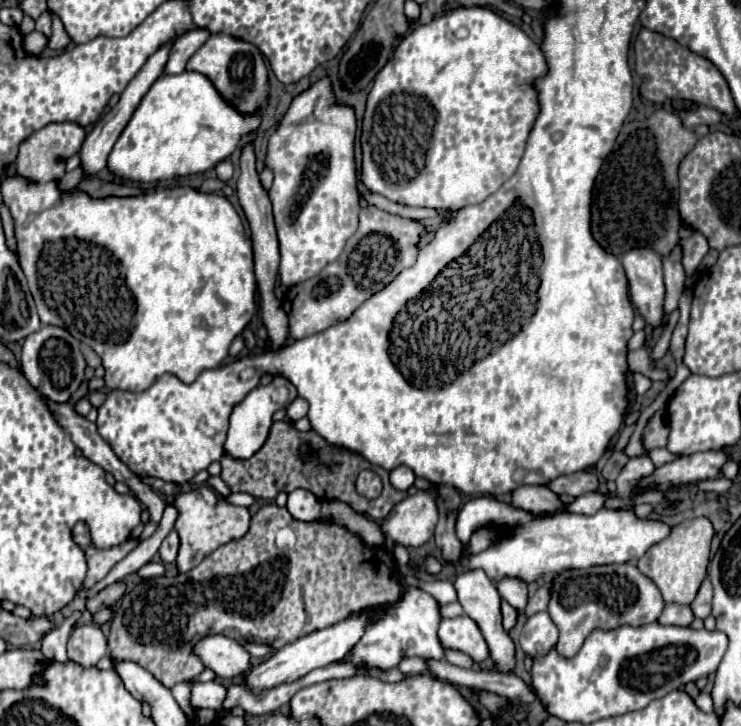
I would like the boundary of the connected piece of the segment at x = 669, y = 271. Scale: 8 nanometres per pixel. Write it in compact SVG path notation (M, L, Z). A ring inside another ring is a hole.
M677 244L677 246L671 250L671 254L667 254L667 256L663 258L665 288L667 288L667 294L665 294L665 316L669 316L669 314L671 314L671 310L675 310L675 308L677 308L679 296L681 296L681 292L683 292L685 270L683 270L681 258L683 258L681 244Z

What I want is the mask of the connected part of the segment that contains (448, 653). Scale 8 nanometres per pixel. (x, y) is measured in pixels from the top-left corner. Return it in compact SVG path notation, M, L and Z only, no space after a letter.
M445 648L445 660L453 666L459 666L459 668L471 668L471 664L473 664L473 660L465 652L449 650L449 648Z

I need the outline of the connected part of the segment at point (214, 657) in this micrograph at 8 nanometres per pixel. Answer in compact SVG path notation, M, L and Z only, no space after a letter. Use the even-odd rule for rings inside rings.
M221 634L201 638L193 646L193 654L221 678L239 678L251 668L249 652L237 640Z

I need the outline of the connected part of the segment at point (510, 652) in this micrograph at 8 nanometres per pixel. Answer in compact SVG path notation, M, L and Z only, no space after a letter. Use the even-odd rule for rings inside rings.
M467 570L457 576L455 588L459 594L459 604L463 606L465 614L477 622L481 628L487 644L489 644L489 656L495 664L495 670L501 674L509 674L515 668L515 642L511 636L505 632L501 624L501 596L495 588L495 584L489 580L489 576L483 570Z

